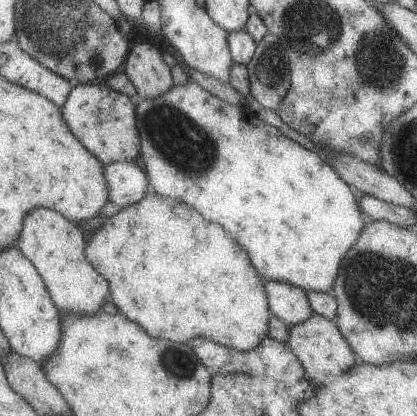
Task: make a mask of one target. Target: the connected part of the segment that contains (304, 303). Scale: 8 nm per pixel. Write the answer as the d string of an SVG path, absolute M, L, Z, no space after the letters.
M267 280L263 284L269 295L271 312L288 325L307 322L315 313L304 288L281 280Z

